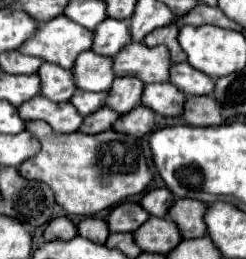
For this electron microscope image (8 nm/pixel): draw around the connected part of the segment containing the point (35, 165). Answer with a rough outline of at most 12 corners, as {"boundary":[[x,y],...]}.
{"boundary":[[60,135],[18,167],[70,215],[94,215],[152,179],[132,135]]}

